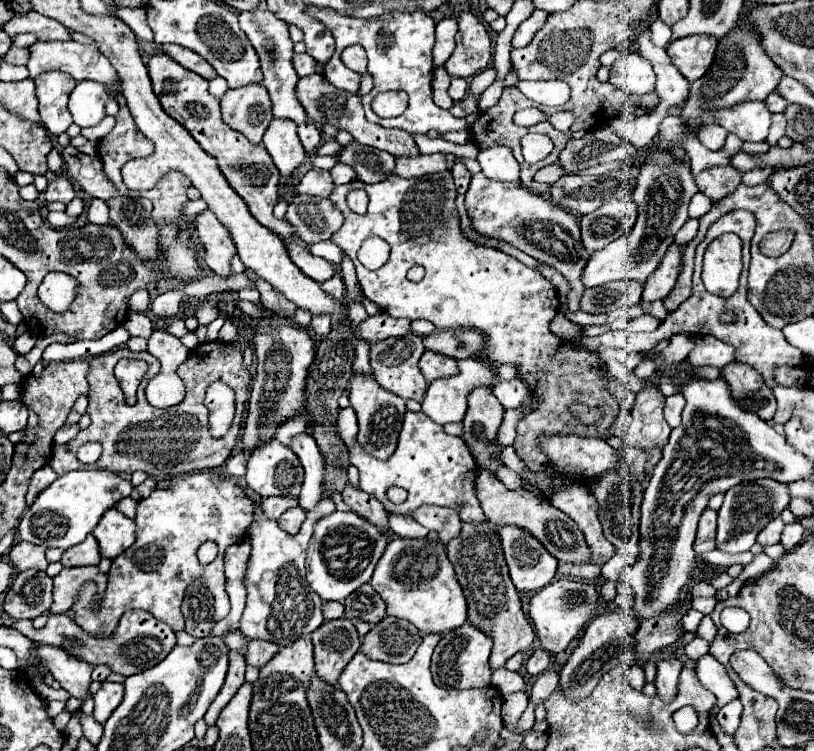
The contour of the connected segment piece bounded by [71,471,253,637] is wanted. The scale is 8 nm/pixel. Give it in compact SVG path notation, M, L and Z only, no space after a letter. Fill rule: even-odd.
M191 473L191 475L177 475L169 479L169 487L173 489L155 489L147 499L139 501L137 505L137 541L127 549L127 553L121 553L107 575L107 589L103 595L103 607L101 611L91 609L91 601L97 595L95 585L87 585L83 593L79 593L79 601L71 609L73 621L87 631L93 637L111 637L111 633L117 629L117 623L125 611L131 609L145 609L159 621L165 621L173 631L183 631L185 621L181 615L181 599L185 593L185 587L195 579L195 577L205 577L207 587L213 591L214 615L213 620L218 622L227 617L229 613L229 597L225 591L225 575L223 575L223 553L231 543L239 543L247 535L247 527L253 521L253 505L247 501L243 489L233 483L231 479L219 477L217 473ZM205 541L215 541L219 547L219 555L213 563L201 565L197 563L197 549Z

